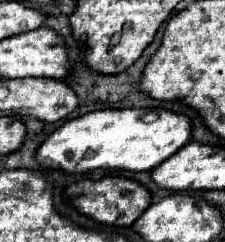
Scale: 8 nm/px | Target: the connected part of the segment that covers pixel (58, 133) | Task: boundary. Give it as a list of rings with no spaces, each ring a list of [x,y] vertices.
[[[96,110],[72,120],[66,120],[52,132],[36,150],[36,160],[50,160],[70,176],[88,174],[94,170],[128,170],[148,172],[170,158],[190,140],[190,120],[182,114],[158,110],[158,118],[144,122],[142,116],[150,110]]]

